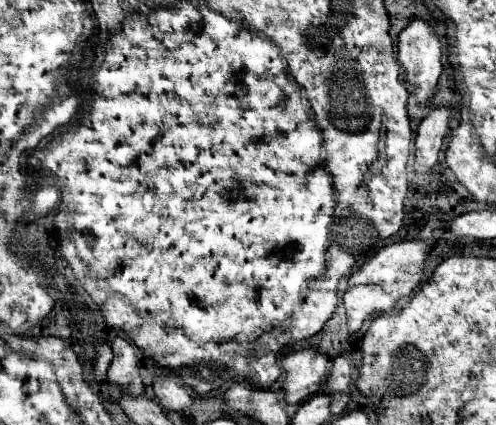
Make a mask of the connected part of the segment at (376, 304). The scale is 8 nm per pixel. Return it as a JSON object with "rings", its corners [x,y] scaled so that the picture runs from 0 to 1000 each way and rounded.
{"rings":[[[718,671],[694,689],[694,718],[702,774],[706,784],[718,784],[742,746],[786,732],[794,722],[794,704],[766,671]]]}

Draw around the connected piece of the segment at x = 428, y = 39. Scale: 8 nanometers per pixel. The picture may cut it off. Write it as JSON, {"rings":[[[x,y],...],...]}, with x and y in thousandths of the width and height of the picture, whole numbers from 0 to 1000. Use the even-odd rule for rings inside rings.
{"rings":[[[835,40],[823,54],[823,64],[802,82],[802,144],[815,153],[819,186],[835,205],[835,219],[847,242],[859,242],[875,224],[875,205],[891,172],[887,134],[891,134],[891,101],[887,101],[887,87],[883,87],[871,49]]]}

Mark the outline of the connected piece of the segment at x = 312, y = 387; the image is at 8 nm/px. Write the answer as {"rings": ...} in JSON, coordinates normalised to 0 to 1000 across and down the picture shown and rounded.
{"rings":[[[605,816],[577,831],[569,859],[577,873],[577,948],[585,953],[641,925],[665,873],[665,845],[633,816]]]}

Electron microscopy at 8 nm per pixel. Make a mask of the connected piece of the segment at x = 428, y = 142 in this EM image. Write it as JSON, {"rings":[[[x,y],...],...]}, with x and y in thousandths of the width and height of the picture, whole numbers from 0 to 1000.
{"rings":[[[875,252],[863,275],[855,275],[839,308],[839,402],[859,407],[883,379],[883,360],[903,308],[903,252]]]}

